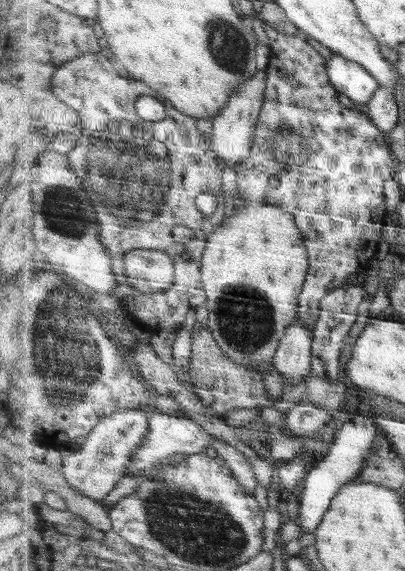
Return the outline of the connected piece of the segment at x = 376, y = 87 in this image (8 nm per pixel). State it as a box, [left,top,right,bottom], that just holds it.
[327,53,380,106]

